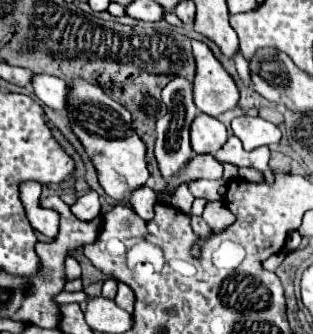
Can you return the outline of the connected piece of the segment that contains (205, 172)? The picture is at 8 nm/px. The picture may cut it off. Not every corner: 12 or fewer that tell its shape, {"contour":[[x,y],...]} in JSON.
{"contour":[[196,155],[190,165],[168,181],[180,181],[222,179],[224,165],[214,155]]}

